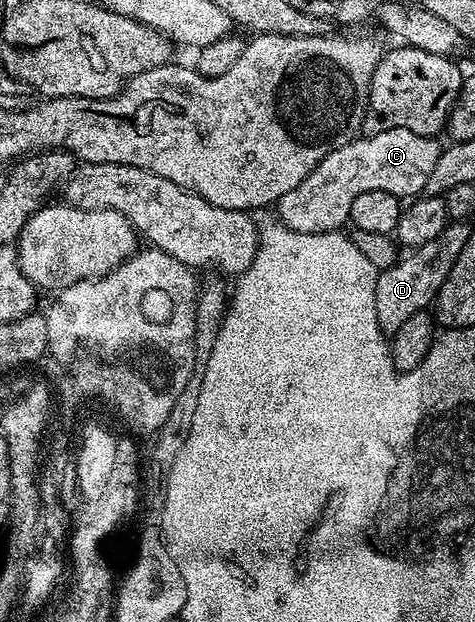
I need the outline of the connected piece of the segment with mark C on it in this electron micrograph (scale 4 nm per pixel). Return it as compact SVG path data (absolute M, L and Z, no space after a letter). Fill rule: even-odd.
M400 128L385 130L376 136L360 135L351 144L335 148L328 156L321 158L321 162L307 175L305 182L301 182L301 186L289 190L289 194L278 200L278 223L301 234L337 232L350 221L353 198L357 198L357 194L365 194L365 190L385 190L400 198L418 197L426 189L429 174L433 174L433 166L437 166L437 158L441 151L439 142L438 139L429 136L413 134L413 130Z

